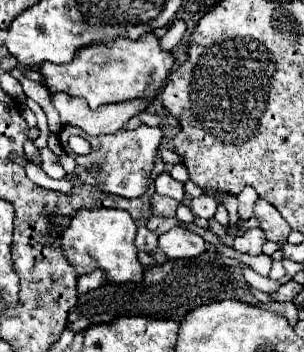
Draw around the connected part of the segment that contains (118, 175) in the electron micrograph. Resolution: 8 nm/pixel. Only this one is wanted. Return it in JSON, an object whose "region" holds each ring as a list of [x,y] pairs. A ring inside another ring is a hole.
{"region":[[[142,124],[136,130],[120,130],[116,134],[104,134],[104,136],[86,136],[86,140],[92,146],[92,152],[88,156],[78,156],[72,150],[68,150],[68,138],[74,134],[84,138],[84,130],[80,130],[76,126],[62,126],[58,132],[58,140],[60,140],[62,148],[66,150],[68,156],[72,156],[76,160],[76,170],[70,174],[72,178],[76,178],[74,186],[84,186],[84,184],[96,186],[102,192],[124,196],[124,198],[138,198],[144,194],[144,190],[148,190],[150,170],[152,170],[152,164],[158,156],[158,146],[162,140],[162,128],[160,126],[152,128],[152,126]],[[90,164],[100,164],[100,172],[90,174],[88,172]]]}

